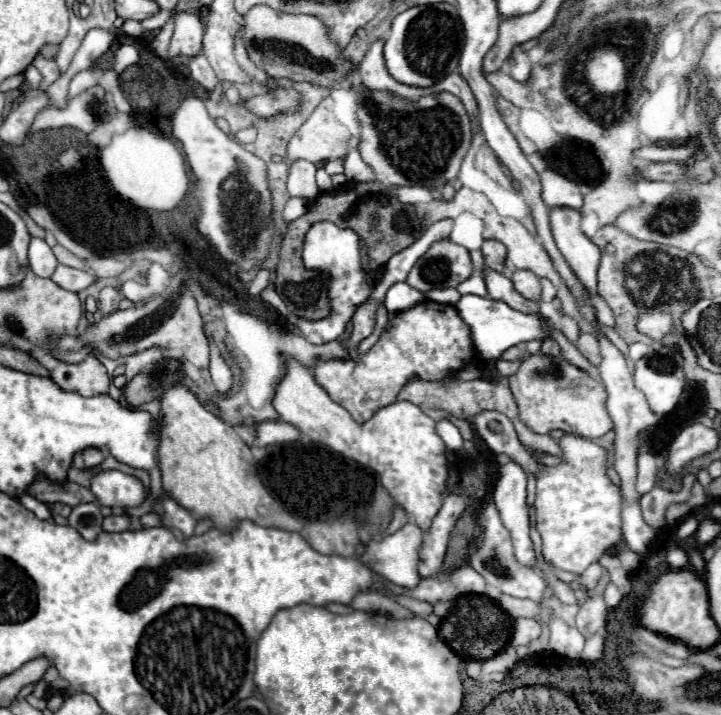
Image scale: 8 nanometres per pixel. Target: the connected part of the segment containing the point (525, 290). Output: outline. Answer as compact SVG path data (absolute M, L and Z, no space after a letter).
M516 270L512 276L514 288L528 300L540 300L540 278L536 274L532 274L530 270Z

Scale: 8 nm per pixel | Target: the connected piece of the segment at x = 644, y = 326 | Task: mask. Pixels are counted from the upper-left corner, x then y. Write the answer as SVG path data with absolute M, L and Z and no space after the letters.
M660 310L640 312L636 328L638 332L646 334L652 340L662 340L662 336L674 332L674 316L672 312L660 312Z

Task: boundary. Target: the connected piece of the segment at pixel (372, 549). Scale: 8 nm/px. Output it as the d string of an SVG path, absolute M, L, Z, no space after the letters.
M408 522L398 532L394 532L392 536L386 536L380 542L370 540L366 546L358 546L356 554L362 562L372 562L372 568L378 574L382 574L388 582L392 582L396 586L402 586L402 588L416 588L422 580L420 574L418 574L420 548L422 548L422 530L414 522Z

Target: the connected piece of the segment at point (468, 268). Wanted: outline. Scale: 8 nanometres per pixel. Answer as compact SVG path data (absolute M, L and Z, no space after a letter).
M440 240L414 264L408 274L408 284L420 292L434 288L456 288L468 280L474 272L470 254L466 248Z

